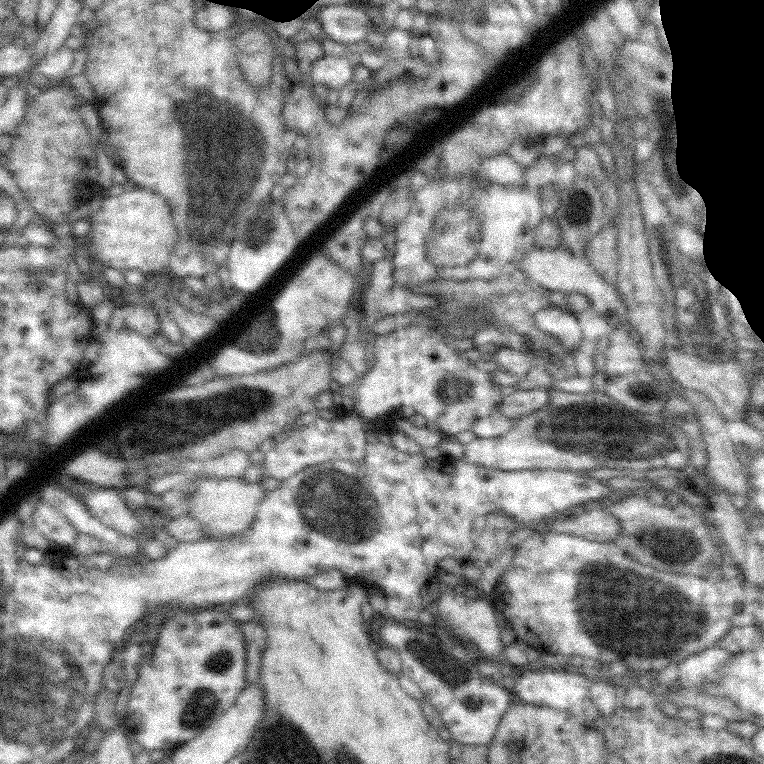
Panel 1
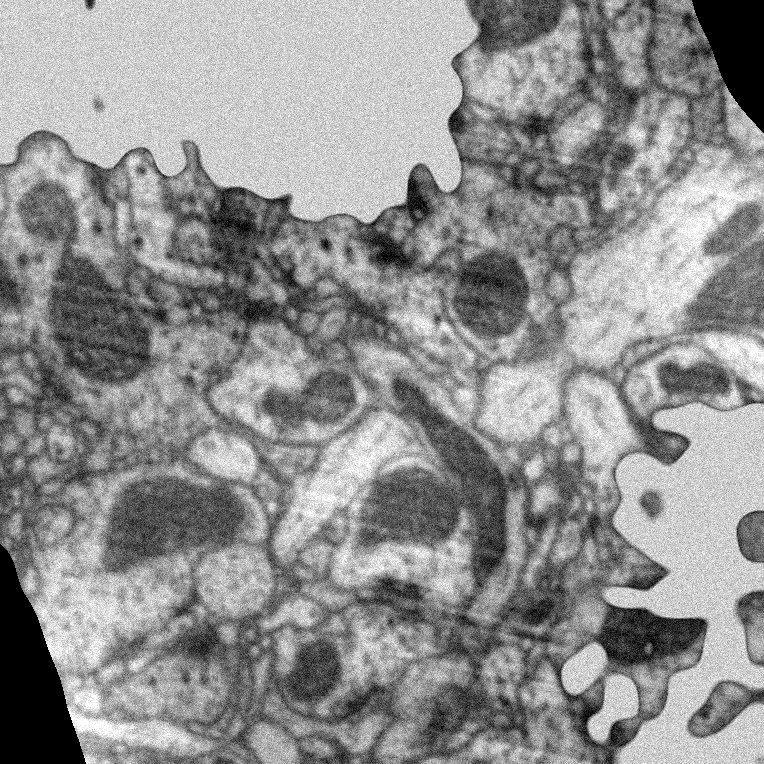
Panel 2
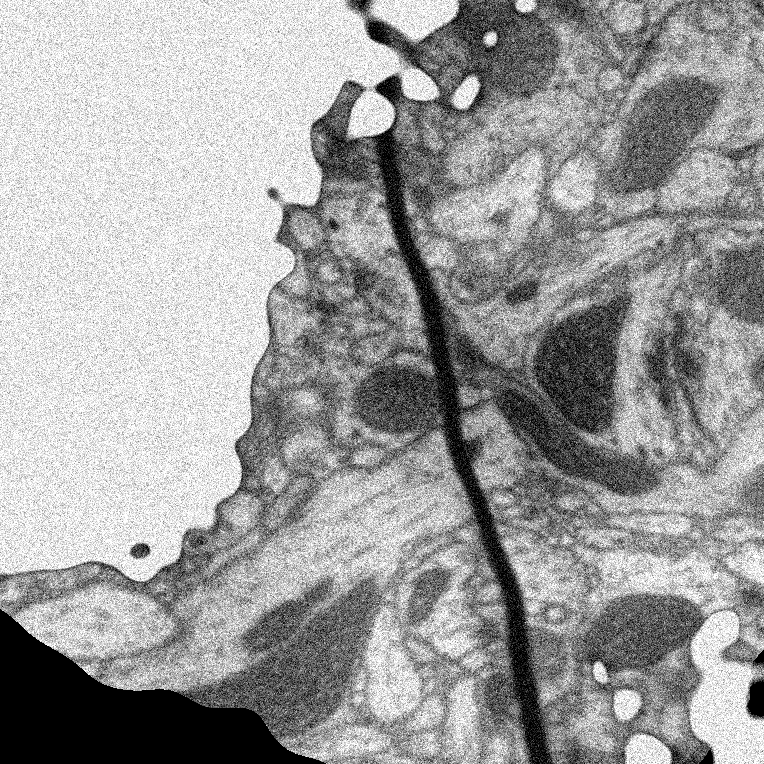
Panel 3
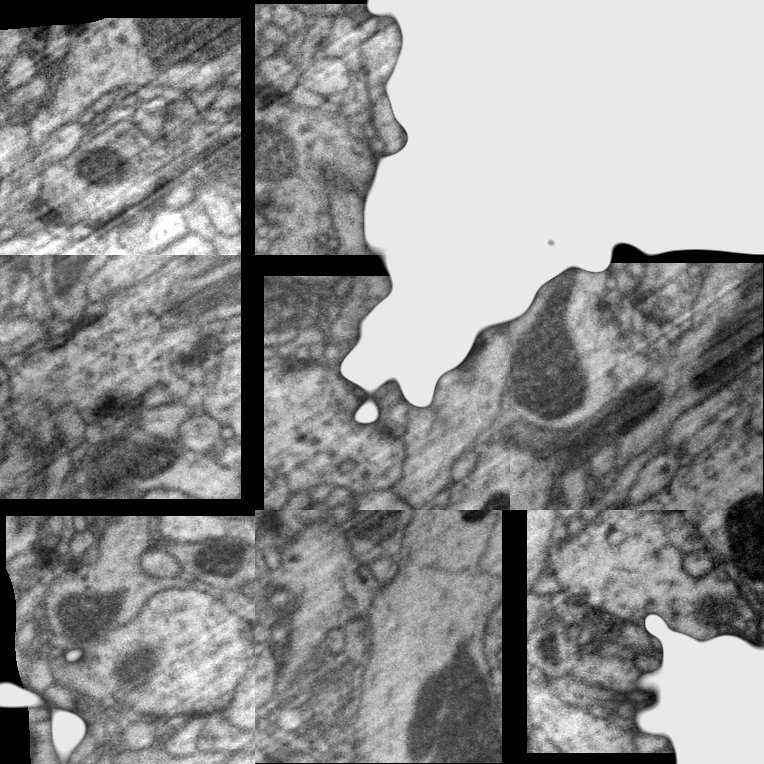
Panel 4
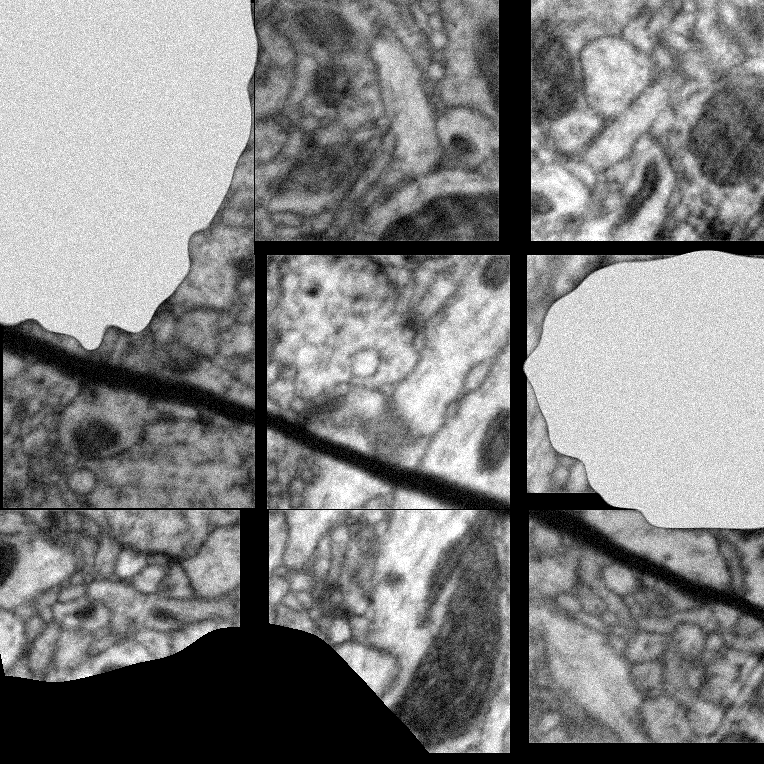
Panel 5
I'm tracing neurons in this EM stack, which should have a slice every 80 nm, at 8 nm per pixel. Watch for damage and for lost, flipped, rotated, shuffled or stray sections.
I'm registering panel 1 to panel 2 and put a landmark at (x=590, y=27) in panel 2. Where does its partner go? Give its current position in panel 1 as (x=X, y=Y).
(x=581, y=666)

